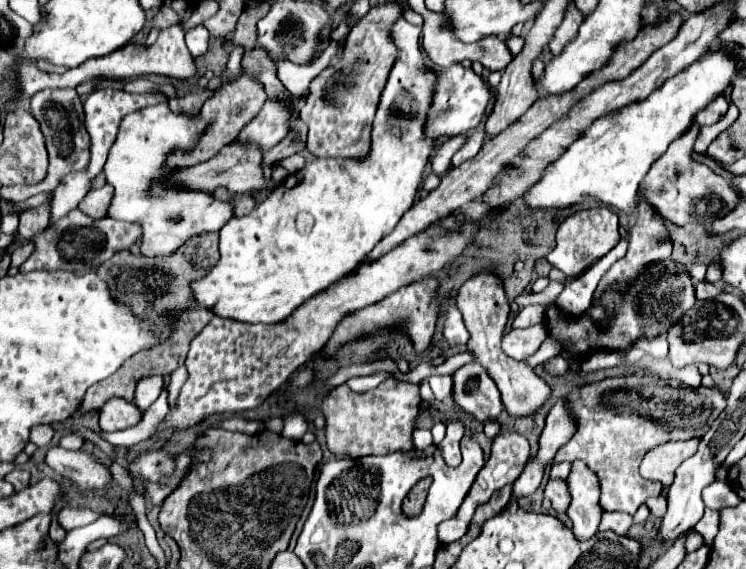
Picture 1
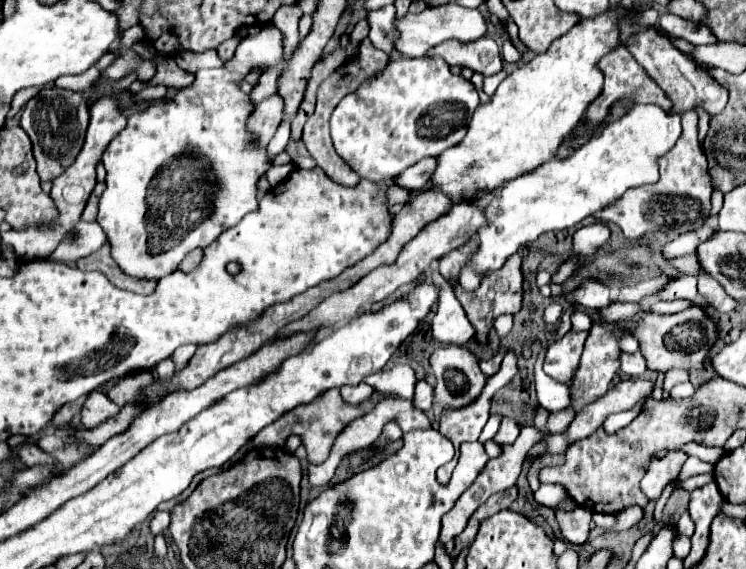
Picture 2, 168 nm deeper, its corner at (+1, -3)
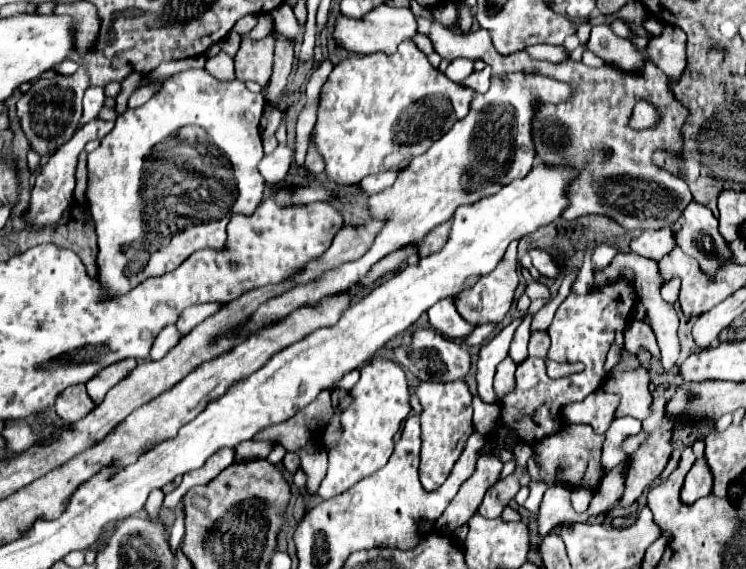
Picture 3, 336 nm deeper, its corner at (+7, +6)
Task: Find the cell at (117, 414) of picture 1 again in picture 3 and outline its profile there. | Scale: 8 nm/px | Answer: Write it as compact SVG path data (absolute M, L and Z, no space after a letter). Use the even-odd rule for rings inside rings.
M74 384L66 388L62 396L58 396L54 408L66 424L72 424L76 420L82 420L82 416L86 416L86 412L94 408L94 400L90 400L84 384Z

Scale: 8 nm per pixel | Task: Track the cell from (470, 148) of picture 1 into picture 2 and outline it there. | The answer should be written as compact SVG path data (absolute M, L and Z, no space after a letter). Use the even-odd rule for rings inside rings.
M606 9L606 13L602 13L602 15L596 17L596 19L582 19L582 21L580 21L576 27L572 27L564 37L556 39L556 41L548 47L546 53L534 55L532 61L528 61L528 63L524 63L522 67L518 67L516 71L512 71L512 73L500 83L500 87L498 87L496 93L490 97L490 101L484 103L484 105L478 105L476 113L472 115L472 121L468 123L466 137L464 137L458 145L454 145L454 147L442 151L442 153L436 157L436 169L434 169L434 173L430 175L430 189L440 189L443 194L452 198L454 205L456 205L456 203L474 203L480 195L484 195L484 193L488 193L488 191L492 191L492 193L494 193L494 191L500 191L506 181L512 181L512 179L516 179L516 177L520 177L520 175L526 175L526 173L534 171L536 167L540 167L542 163L548 163L548 161L556 159L556 151L558 151L558 147L562 145L562 141L570 135L570 131L576 127L576 123L584 117L588 105L602 93L602 81L604 81L604 77L600 77L600 69L596 69L596 61L600 61L600 57L604 57L606 53L610 53L610 51L616 49L616 47L618 47L618 13L616 13L616 9Z

